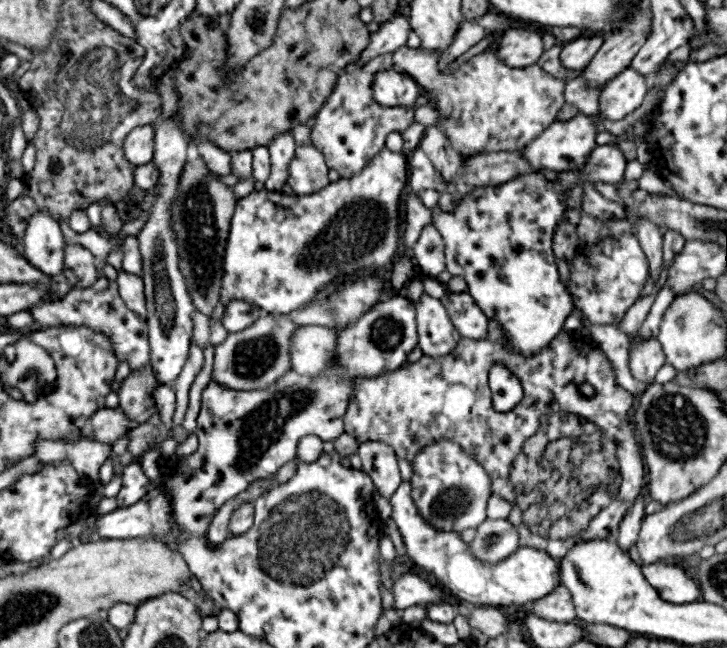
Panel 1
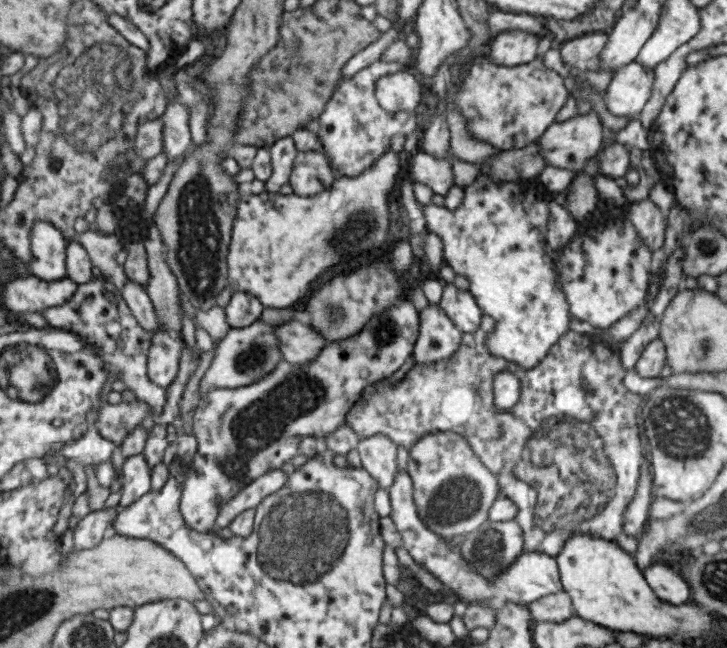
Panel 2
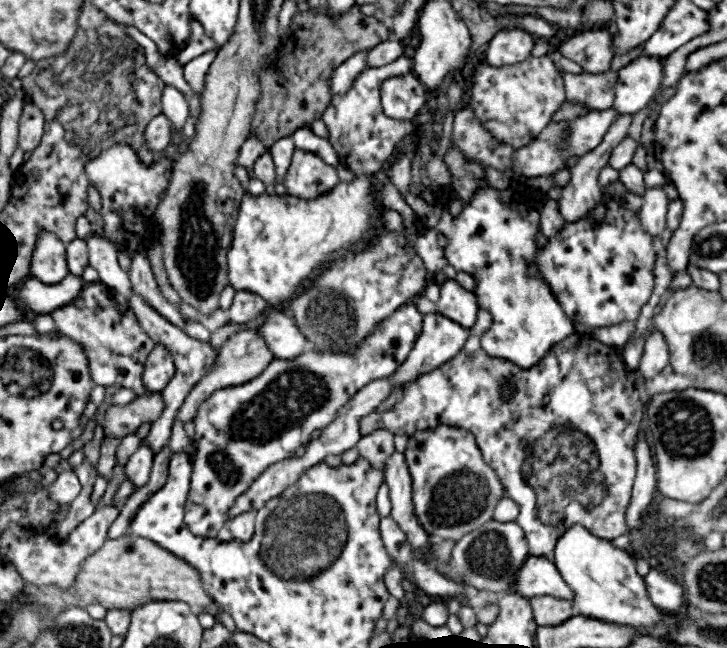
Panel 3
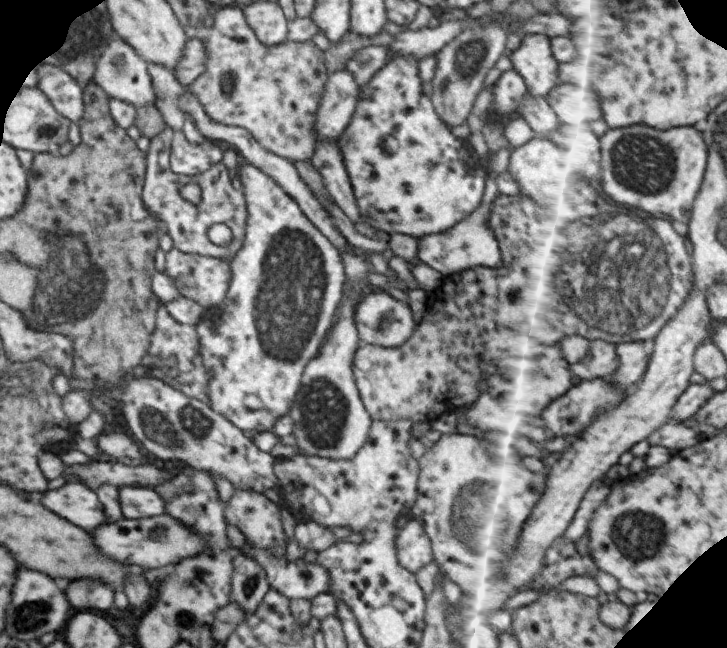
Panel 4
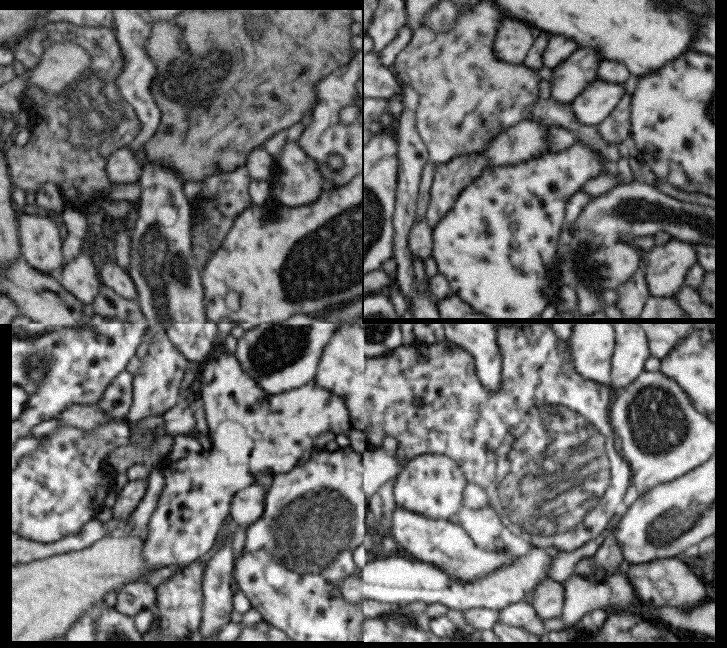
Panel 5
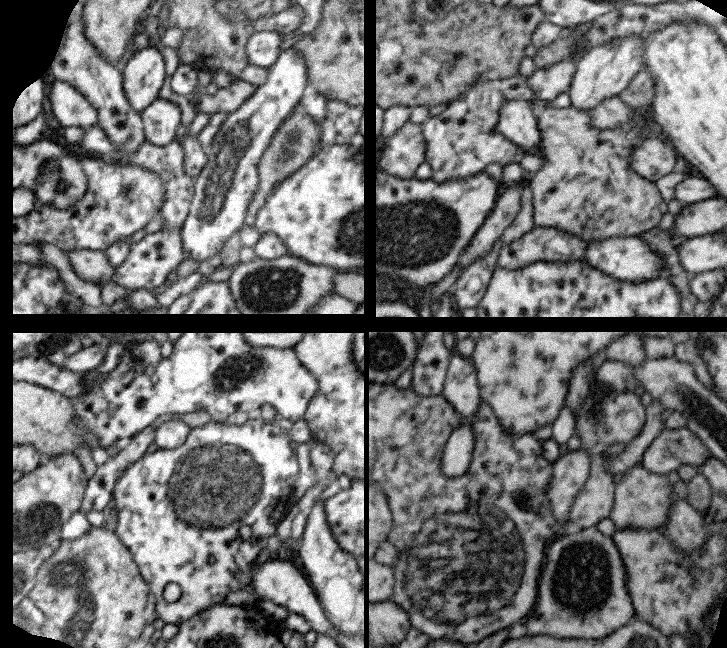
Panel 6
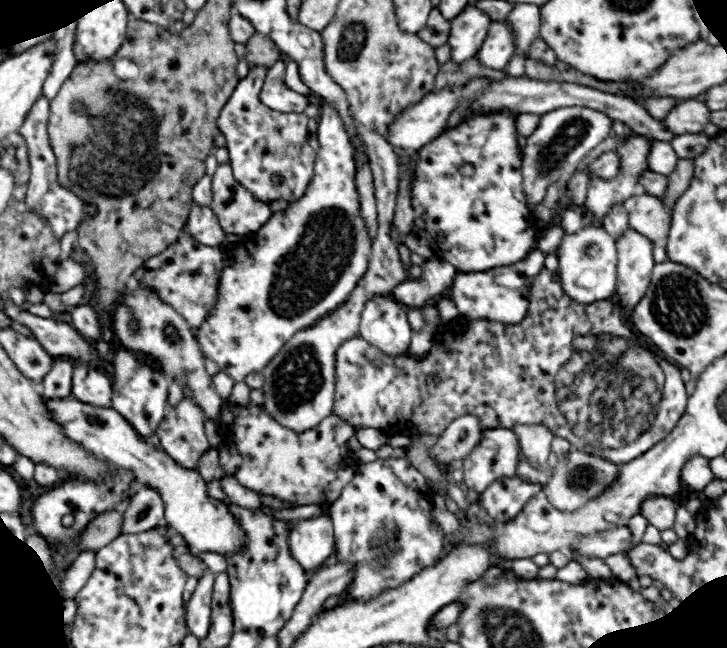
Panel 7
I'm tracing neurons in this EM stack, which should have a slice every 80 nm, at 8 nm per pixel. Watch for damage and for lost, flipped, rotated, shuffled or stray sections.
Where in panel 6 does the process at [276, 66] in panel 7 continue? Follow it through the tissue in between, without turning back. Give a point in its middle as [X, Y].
[517, 123]

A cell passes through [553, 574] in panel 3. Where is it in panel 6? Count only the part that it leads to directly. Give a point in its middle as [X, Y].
[332, 572]

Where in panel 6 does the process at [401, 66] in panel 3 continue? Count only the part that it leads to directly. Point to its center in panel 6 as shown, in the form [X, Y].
[463, 140]

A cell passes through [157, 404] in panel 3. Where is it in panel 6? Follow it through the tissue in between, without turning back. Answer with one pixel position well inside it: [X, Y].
[90, 266]

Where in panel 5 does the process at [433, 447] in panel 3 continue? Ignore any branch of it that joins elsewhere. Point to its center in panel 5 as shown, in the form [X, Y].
[433, 485]

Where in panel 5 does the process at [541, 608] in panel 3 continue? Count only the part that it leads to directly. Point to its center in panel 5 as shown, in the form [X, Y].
[548, 601]

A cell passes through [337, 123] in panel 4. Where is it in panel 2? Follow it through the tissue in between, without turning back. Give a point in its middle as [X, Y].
[567, 145]

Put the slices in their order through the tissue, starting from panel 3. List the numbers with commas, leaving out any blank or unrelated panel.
3, 2, 1, 6, 5, 4, 7

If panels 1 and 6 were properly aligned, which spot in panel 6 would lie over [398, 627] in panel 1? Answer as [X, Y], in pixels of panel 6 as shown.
[252, 611]

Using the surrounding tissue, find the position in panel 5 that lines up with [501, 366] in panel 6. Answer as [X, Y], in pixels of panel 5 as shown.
[482, 280]

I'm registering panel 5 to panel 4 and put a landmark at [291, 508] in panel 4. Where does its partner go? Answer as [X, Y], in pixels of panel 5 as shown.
[194, 384]

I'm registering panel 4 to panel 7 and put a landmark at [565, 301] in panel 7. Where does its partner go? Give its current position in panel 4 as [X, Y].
[536, 221]

